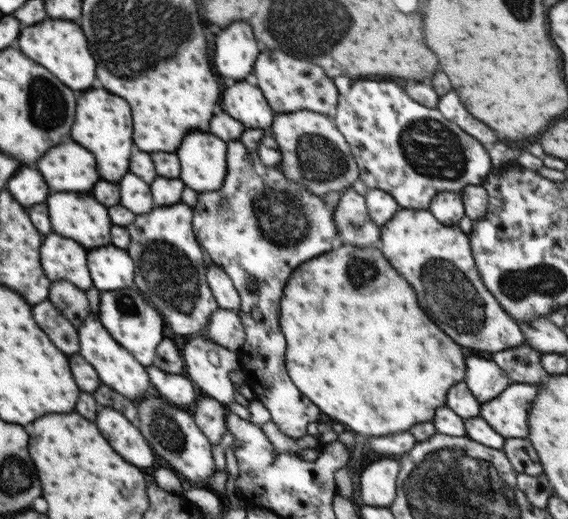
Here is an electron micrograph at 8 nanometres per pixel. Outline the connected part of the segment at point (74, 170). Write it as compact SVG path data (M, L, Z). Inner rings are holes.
M76 142L56 146L56 150L36 166L44 170L44 178L48 178L48 186L52 186L54 192L56 188L58 192L90 192L100 180L92 152Z

